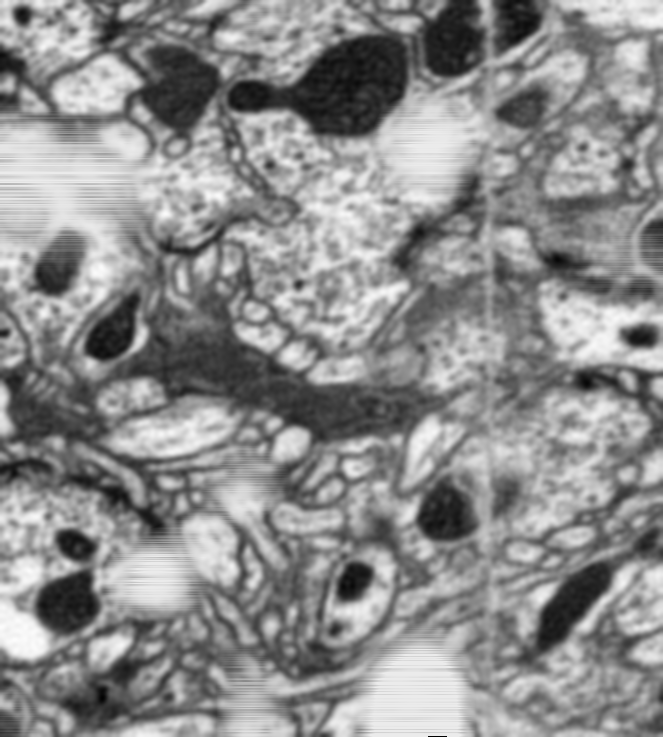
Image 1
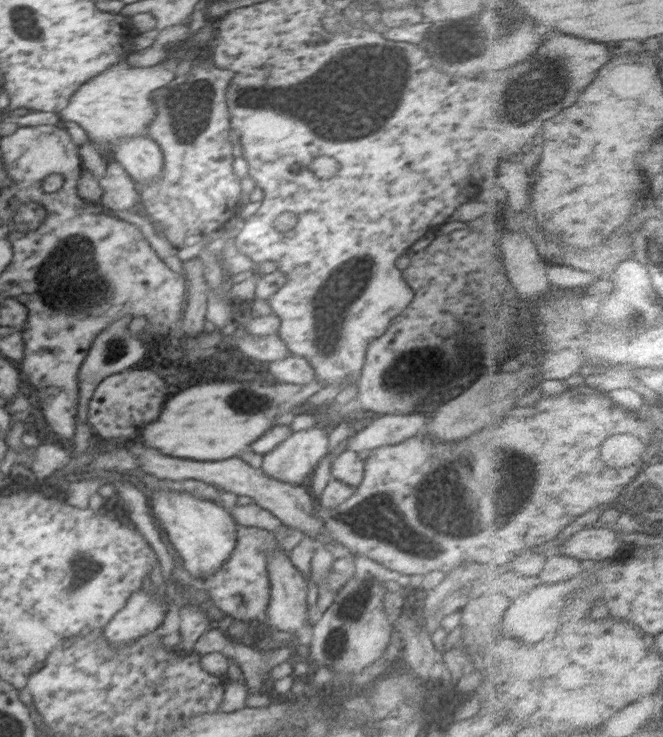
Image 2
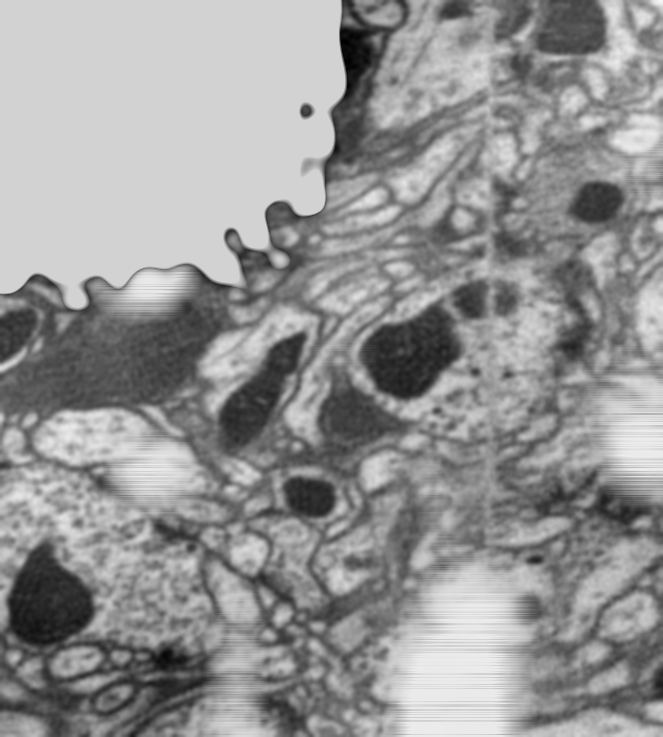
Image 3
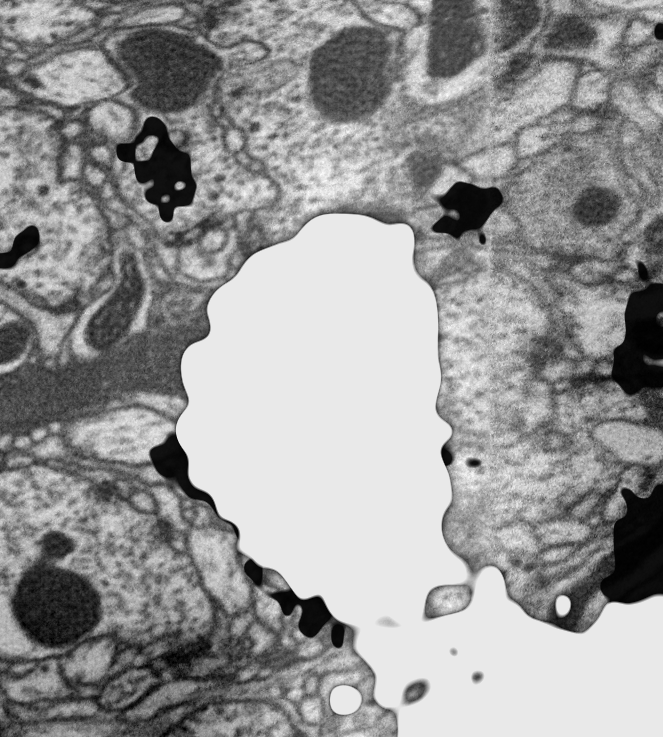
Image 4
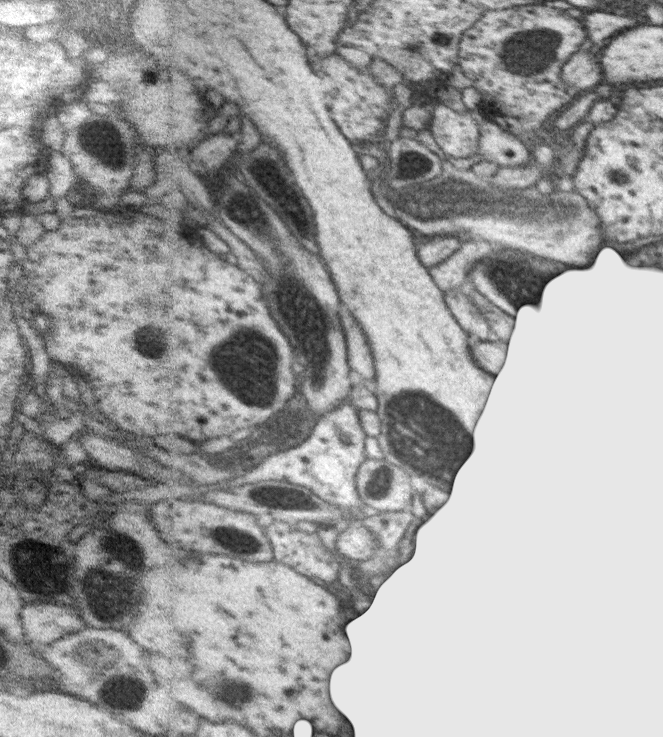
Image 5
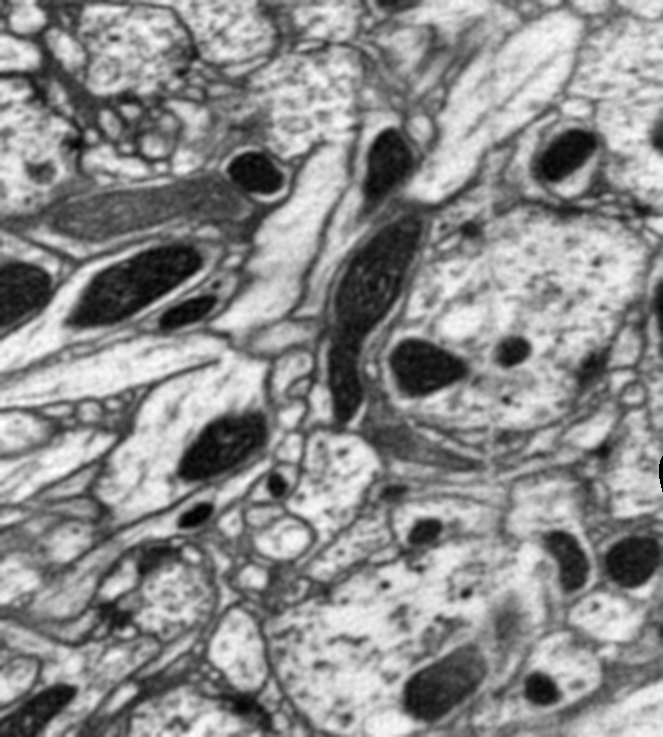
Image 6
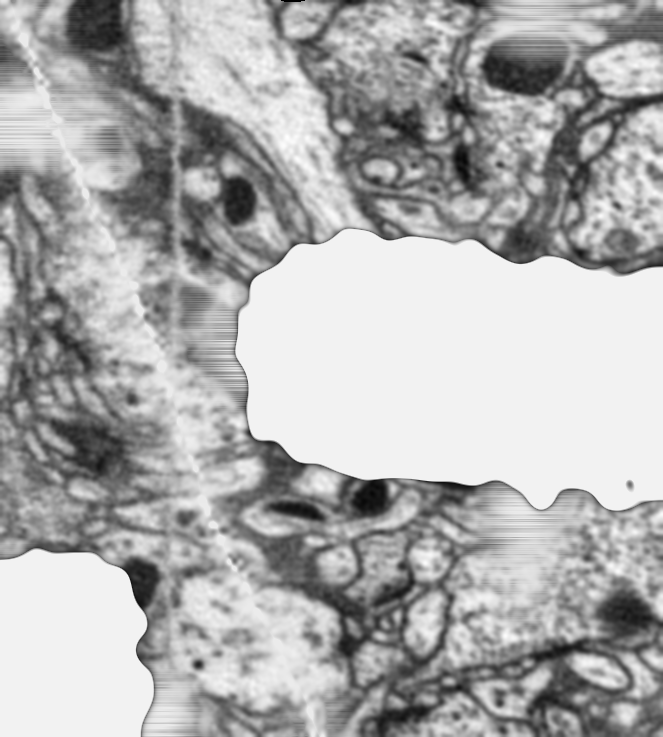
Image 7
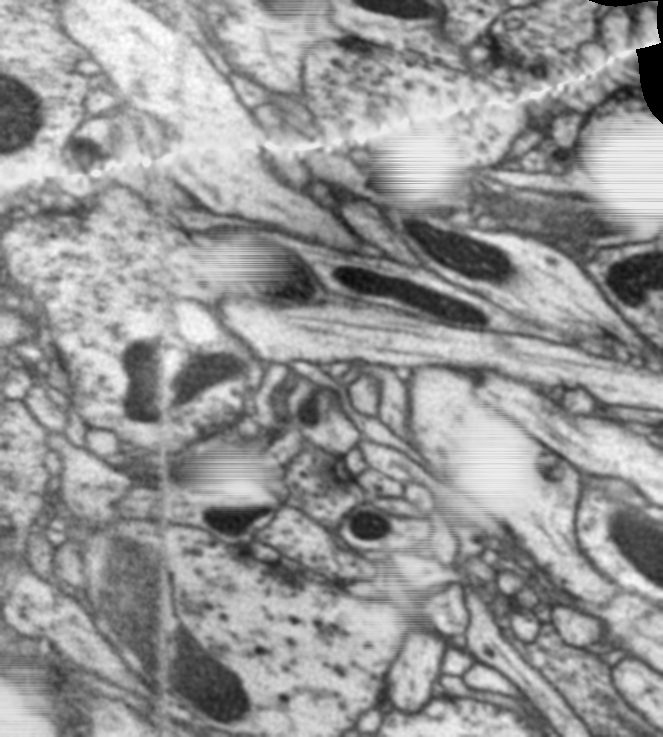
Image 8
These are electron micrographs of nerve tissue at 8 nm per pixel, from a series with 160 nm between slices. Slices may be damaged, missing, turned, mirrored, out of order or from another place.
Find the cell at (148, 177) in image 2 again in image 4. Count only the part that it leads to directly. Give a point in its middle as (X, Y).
(114, 121)

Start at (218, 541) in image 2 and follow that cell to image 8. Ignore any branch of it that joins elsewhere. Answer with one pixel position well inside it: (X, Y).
(408, 684)

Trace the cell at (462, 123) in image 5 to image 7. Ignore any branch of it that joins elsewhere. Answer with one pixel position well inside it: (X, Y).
(363, 50)

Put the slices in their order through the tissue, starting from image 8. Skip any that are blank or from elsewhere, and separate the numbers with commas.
8, 6, 5, 7, 3, 4, 1, 2

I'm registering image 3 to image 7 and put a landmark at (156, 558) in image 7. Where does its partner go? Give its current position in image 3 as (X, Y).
(502, 567)

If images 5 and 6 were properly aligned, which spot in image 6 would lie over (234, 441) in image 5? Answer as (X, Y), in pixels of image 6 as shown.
(428, 441)

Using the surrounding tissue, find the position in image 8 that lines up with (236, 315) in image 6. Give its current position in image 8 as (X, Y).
(417, 317)

